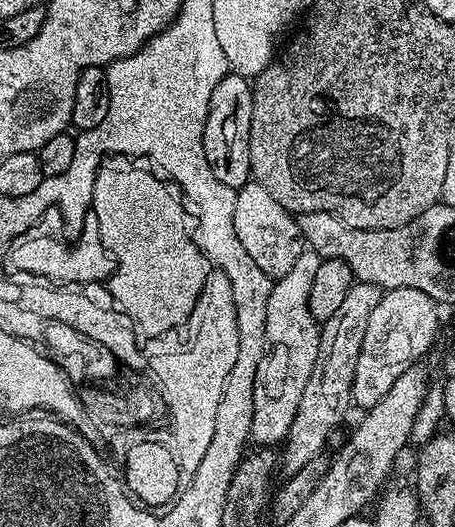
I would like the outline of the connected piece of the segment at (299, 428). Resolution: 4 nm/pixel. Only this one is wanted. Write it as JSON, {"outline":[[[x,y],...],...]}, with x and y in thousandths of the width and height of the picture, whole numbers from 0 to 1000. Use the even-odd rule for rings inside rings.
{"outline":[[[780,535],[745,588],[705,615],[695,691],[659,753],[651,793],[622,839],[622,860],[615,860],[615,886],[626,894],[626,903],[651,899],[679,873],[705,865],[714,858],[721,829],[774,776],[774,725],[780,719],[782,689],[789,687],[791,658],[798,657],[800,634],[809,624],[811,600],[826,586],[842,554],[831,541]]]}

